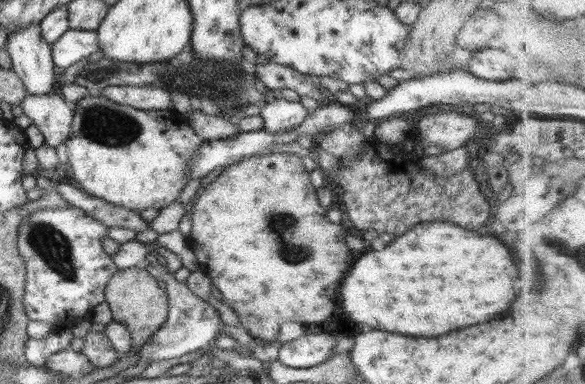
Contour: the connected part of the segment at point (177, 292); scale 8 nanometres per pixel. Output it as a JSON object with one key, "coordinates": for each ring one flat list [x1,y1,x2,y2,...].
{"coordinates":[[151,260,146,269,166,284,169,312,167,320,158,331,154,332,148,343,142,344,138,349,138,361,140,364,156,363,164,359,174,359,188,355,198,349,206,349,213,346,214,339,224,331,224,323,215,307,210,306,206,301,199,299,192,294,192,291,184,282,176,280,174,274,168,272,158,260]]}

